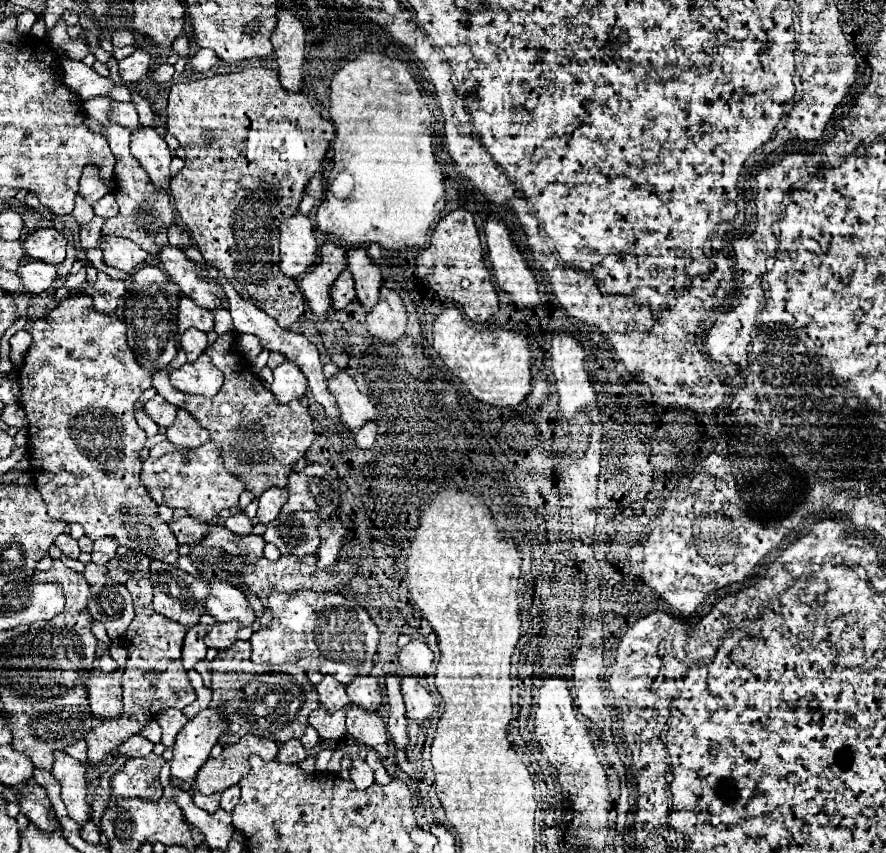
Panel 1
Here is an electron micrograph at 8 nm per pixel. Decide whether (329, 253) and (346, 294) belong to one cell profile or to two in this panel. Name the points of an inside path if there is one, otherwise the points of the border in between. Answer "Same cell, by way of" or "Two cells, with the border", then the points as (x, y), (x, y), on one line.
Two cells, with the border (333, 311), (330, 296), (331, 287), (334, 283), (334, 280), (336, 280), (336, 278), (338, 278), (338, 276), (347, 267)

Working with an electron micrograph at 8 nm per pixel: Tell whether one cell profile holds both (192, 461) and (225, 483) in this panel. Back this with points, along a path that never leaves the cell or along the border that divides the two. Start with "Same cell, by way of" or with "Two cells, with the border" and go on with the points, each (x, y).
Same cell, by way of (208, 475)

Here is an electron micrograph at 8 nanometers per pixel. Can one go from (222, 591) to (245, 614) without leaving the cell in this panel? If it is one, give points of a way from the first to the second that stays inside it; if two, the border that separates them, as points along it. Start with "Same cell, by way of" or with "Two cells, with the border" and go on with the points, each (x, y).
Same cell, by way of (233, 603)

